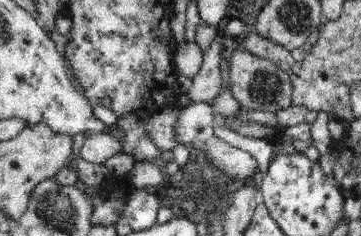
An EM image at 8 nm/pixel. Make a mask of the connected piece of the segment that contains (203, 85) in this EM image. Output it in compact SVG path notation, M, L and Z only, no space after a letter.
M220 27L215 38L206 48L203 55L203 64L199 74L192 80L189 87L188 95L195 103L212 103L212 100L222 90L224 83L223 74L221 73L221 64L223 64L223 34L225 30Z

